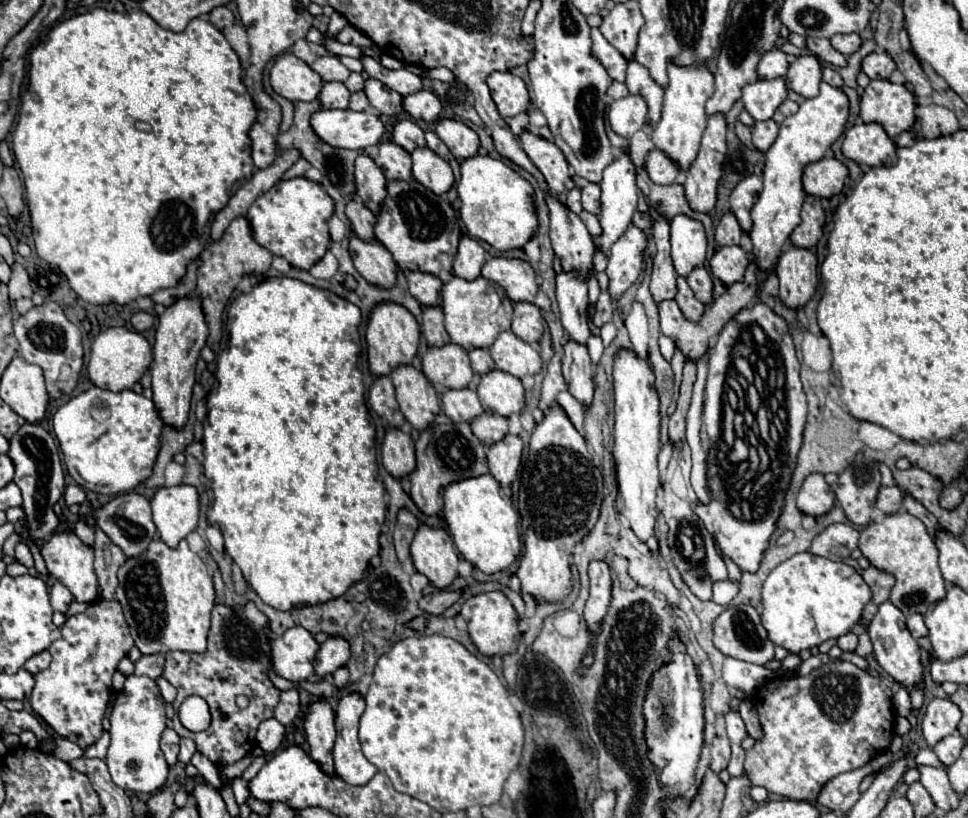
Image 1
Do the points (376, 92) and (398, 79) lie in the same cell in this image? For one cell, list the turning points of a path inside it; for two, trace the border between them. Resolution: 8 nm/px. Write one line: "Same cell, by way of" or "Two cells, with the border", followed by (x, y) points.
Two cells, with the border (370, 77), (379, 80), (388, 89), (394, 90), (403, 97)

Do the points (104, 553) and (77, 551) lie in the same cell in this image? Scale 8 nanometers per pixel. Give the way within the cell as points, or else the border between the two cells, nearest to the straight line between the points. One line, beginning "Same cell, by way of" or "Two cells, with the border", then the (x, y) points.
Two cells, with the border (94, 547), (94, 569), (98, 580), (99, 598)

